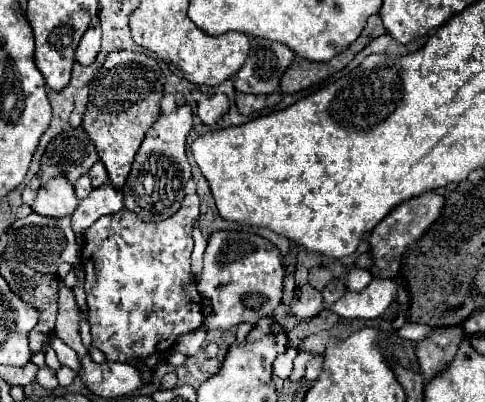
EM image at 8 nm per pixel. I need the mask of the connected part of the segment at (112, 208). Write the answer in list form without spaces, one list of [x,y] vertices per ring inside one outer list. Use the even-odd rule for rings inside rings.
[[[104,184],[94,188],[88,198],[80,202],[76,212],[72,214],[72,230],[76,238],[84,234],[88,226],[92,226],[104,214],[116,214],[122,208],[122,192],[116,190],[112,184]]]

